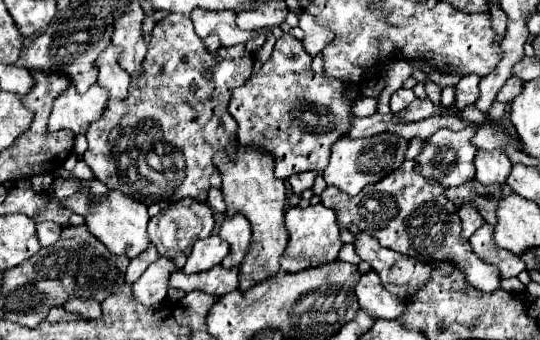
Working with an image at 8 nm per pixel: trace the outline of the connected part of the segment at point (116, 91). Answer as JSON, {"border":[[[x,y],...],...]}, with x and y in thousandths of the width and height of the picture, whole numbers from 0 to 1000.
{"border":[[[202,135],[198,147],[191,147],[180,171],[180,200],[183,200],[183,224],[180,224],[180,247],[202,265],[202,288],[220,288],[231,294],[231,282],[239,276],[239,218],[228,212],[217,188],[220,171],[220,141]]]}

